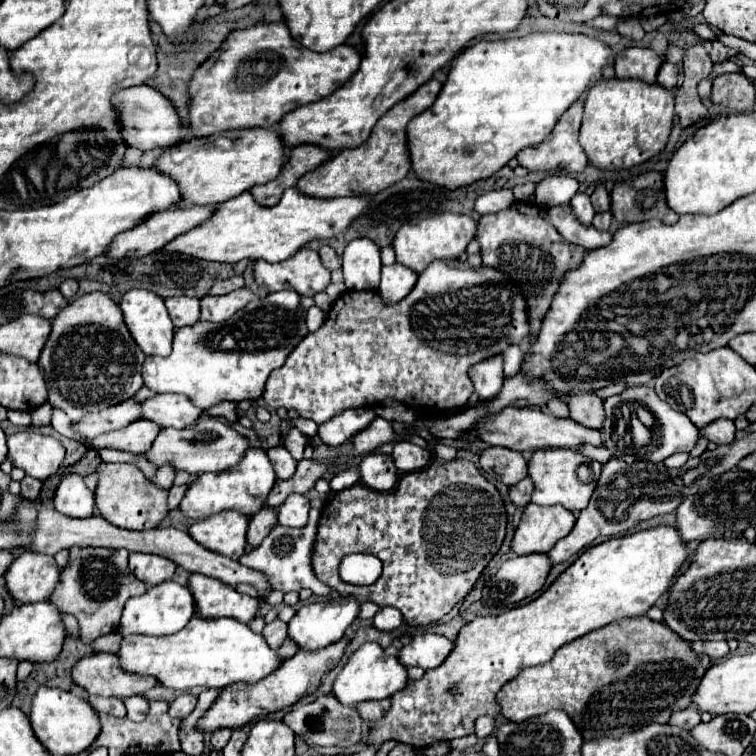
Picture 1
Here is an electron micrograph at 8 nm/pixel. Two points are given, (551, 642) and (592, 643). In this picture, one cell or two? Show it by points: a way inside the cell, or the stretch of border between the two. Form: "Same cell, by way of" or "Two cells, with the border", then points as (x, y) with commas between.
Two cells, with the border (548, 662), (553, 659), (557, 650), (560, 650), (564, 645), (569, 645), (571, 642), (576, 641), (577, 638), (584, 637), (585, 634), (603, 627)

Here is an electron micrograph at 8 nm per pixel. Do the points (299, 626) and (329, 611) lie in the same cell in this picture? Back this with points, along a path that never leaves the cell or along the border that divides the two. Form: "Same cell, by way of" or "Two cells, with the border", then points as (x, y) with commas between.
Same cell, by way of (316, 624)

